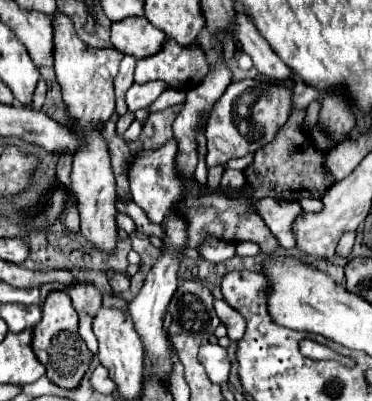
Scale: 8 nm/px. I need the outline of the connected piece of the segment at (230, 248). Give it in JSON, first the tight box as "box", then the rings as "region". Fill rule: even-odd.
{"box":[197,237,235,263],"region":[[[205,237],[205,241],[197,247],[199,255],[207,261],[213,261],[213,263],[221,263],[221,261],[227,261],[235,255],[235,245],[233,243],[225,243],[225,241],[215,241],[213,237]]]}

